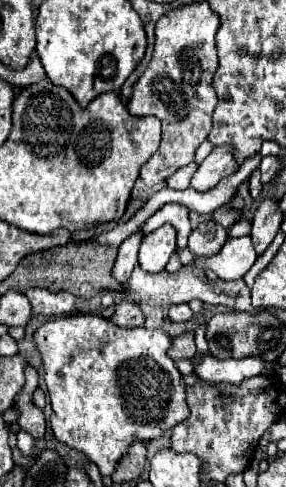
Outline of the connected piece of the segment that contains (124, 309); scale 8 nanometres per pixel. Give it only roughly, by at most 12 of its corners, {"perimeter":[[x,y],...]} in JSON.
{"perimeter":[[124,299],[110,321],[120,327],[142,327],[146,317],[138,303]]}

